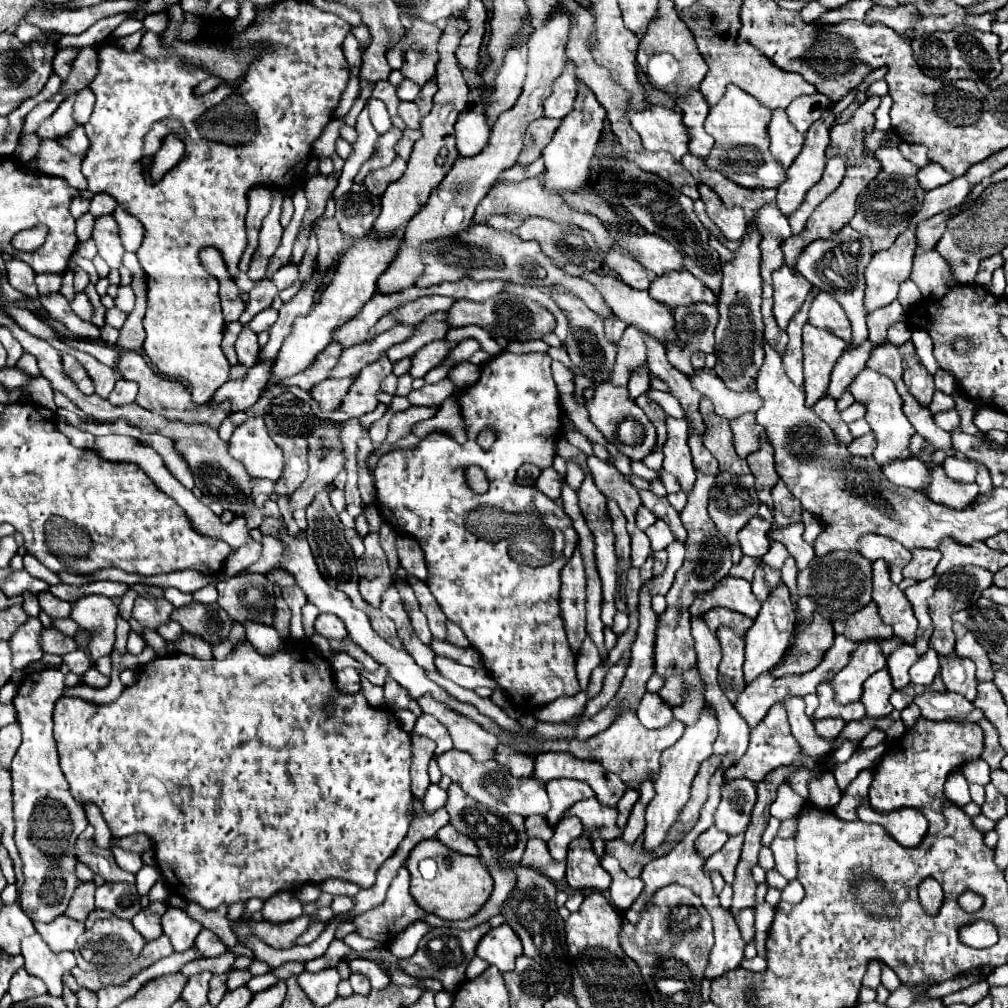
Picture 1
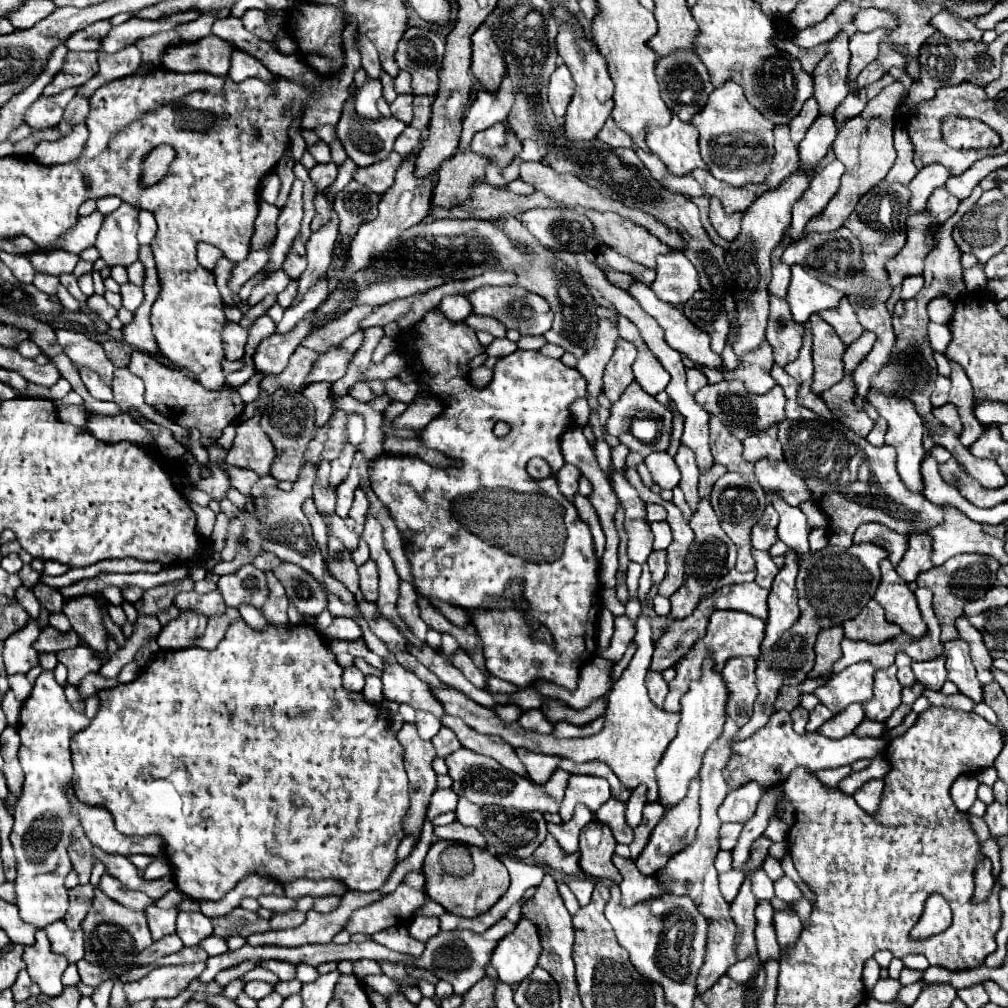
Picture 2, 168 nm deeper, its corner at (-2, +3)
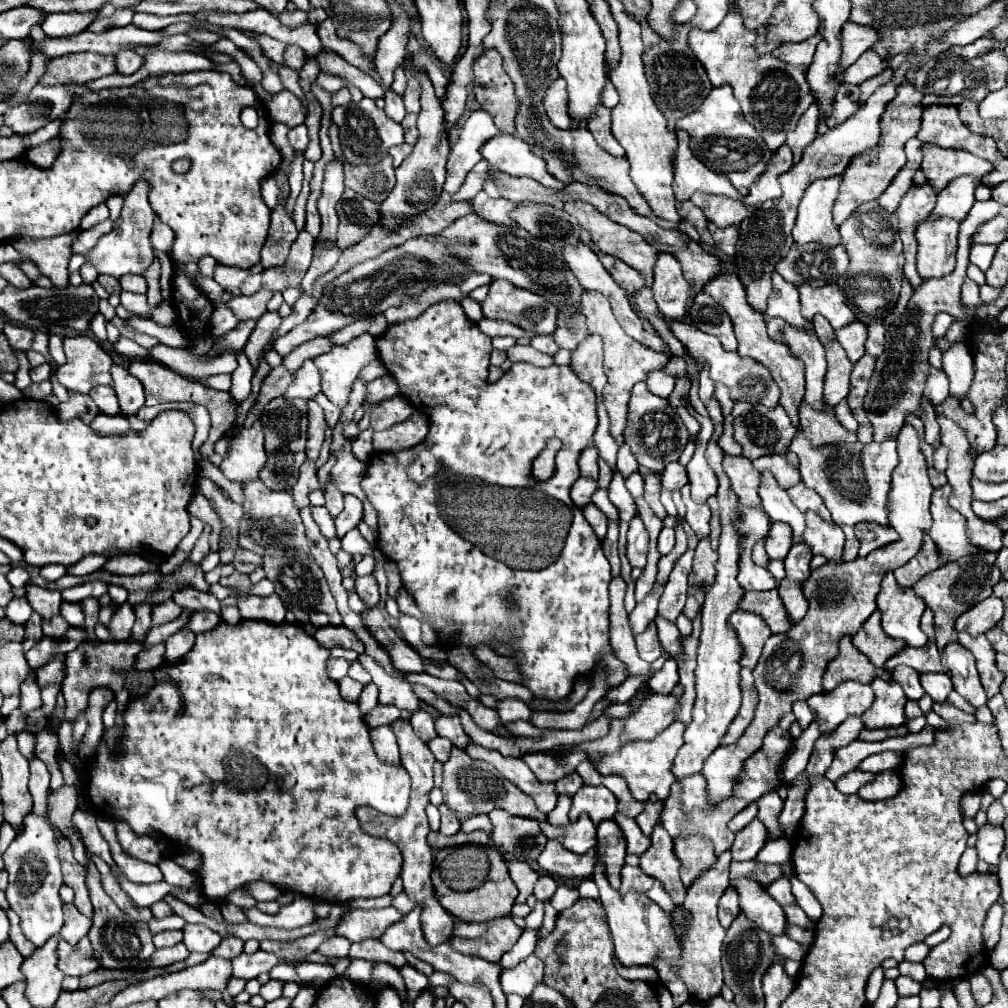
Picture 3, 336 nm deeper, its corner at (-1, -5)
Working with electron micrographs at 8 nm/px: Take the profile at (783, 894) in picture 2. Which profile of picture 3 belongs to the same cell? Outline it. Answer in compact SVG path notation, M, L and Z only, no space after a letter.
M786 906L784 908L784 914L786 914L786 920L790 924L796 924L796 926L802 926L802 928L814 928L814 922L810 918L806 918L804 910L800 906Z

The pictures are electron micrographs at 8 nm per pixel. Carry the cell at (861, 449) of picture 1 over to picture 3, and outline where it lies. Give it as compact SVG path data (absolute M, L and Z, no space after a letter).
M994 198L988 202L975 201L970 218L966 222L960 222L960 232L958 232L958 252L956 252L956 268L952 274L936 278L936 280L924 280L920 288L912 294L906 314L898 316L892 326L888 326L886 332L886 342L884 342L884 352L876 358L876 368L874 368L874 378L870 380L870 390L864 398L864 410L868 412L868 418L874 428L874 440L884 442L890 440L898 434L902 428L902 422L908 412L916 414L922 418L922 396L924 396L924 384L930 374L930 364L928 364L928 352L934 346L934 336L932 336L932 322L938 312L948 312L956 320L966 320L966 312L960 302L960 288L966 278L966 266L968 266L968 252L970 252L970 236L976 232L976 228L982 222L992 220L1000 212L1002 204L996 202Z

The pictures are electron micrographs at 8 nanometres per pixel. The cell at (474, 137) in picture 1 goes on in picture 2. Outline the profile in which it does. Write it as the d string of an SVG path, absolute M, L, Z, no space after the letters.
M495 124L487 130L481 130L479 134L475 134L471 142L471 150L475 154L491 158L491 162L499 168L511 164L513 158L521 152L521 148L523 148L521 140L515 134L507 132L505 124Z

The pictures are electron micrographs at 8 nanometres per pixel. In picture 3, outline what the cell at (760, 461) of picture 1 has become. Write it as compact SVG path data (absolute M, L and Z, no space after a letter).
M800 482L800 484L796 484L796 486L792 486L792 488L788 488L788 494L790 494L792 502L798 506L798 510L802 510L802 512L814 510L814 512L816 512L816 514L820 514L822 518L830 520L830 512L826 510L826 506L824 506L822 498L820 498L814 490L806 488L802 482Z

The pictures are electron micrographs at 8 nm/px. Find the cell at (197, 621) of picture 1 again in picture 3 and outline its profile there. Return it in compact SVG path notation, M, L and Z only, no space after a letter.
M182 588L174 594L174 602L186 610L198 612L198 610L210 610L220 614L220 602L208 594L208 592L198 592L196 588Z

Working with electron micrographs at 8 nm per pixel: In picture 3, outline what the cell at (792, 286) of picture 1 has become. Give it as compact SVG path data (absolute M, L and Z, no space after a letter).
M810 284L798 286L800 290L800 304L802 304L802 316L806 320L812 320L816 314L822 314L832 328L842 328L848 322L856 320L852 310L844 304L844 296L838 290L836 284L826 284L812 288Z

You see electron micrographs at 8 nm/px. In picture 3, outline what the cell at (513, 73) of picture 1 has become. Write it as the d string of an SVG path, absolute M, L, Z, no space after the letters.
M476 110L470 114L470 118L466 120L458 142L454 144L454 148L450 150L448 156L448 176L444 182L444 190L448 194L454 194L460 190L466 174L474 168L476 162L482 160L482 156L478 154L480 146L494 138L498 134L498 128L494 124L494 120L490 118L490 114L486 114L486 110Z

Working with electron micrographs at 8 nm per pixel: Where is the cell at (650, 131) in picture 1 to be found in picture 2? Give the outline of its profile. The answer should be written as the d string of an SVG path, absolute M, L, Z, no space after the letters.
M673 114L671 124L665 128L651 128L647 134L647 144L653 154L667 166L675 176L685 176L695 168L709 170L699 156L697 130L691 124L685 124Z

